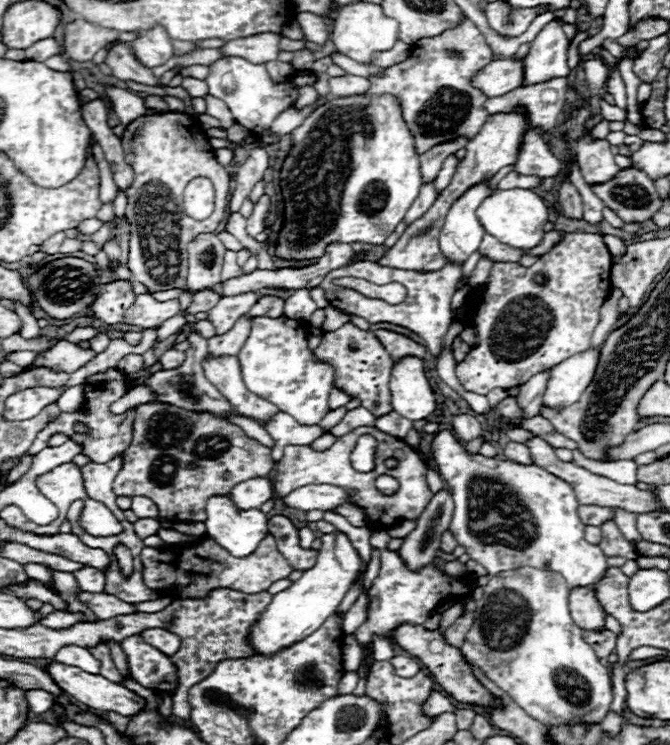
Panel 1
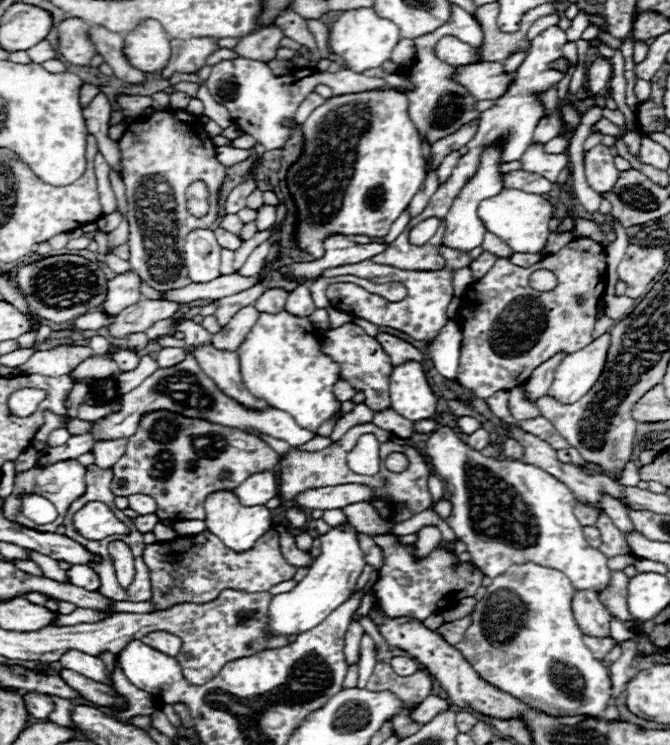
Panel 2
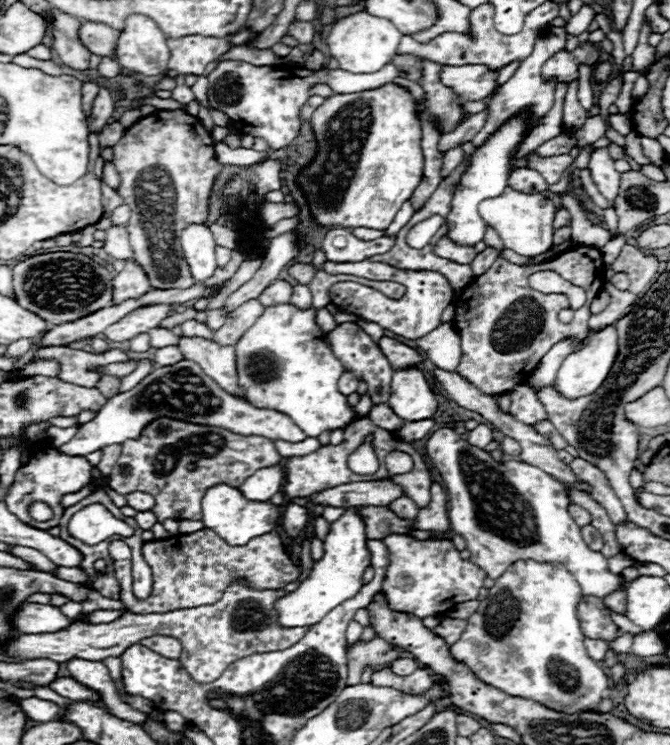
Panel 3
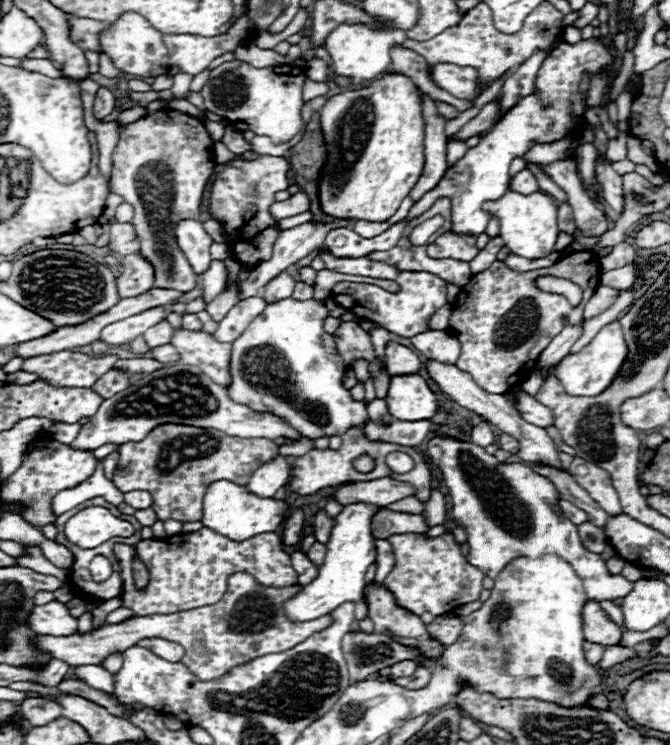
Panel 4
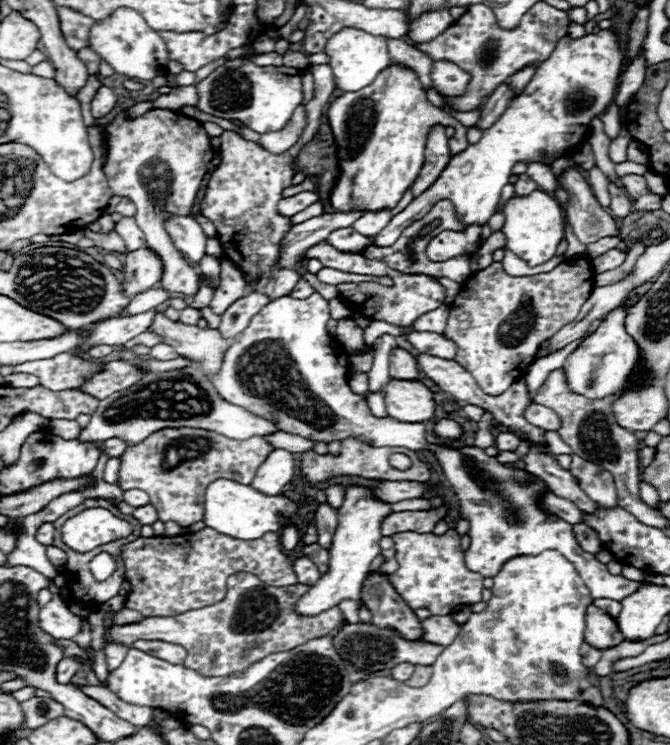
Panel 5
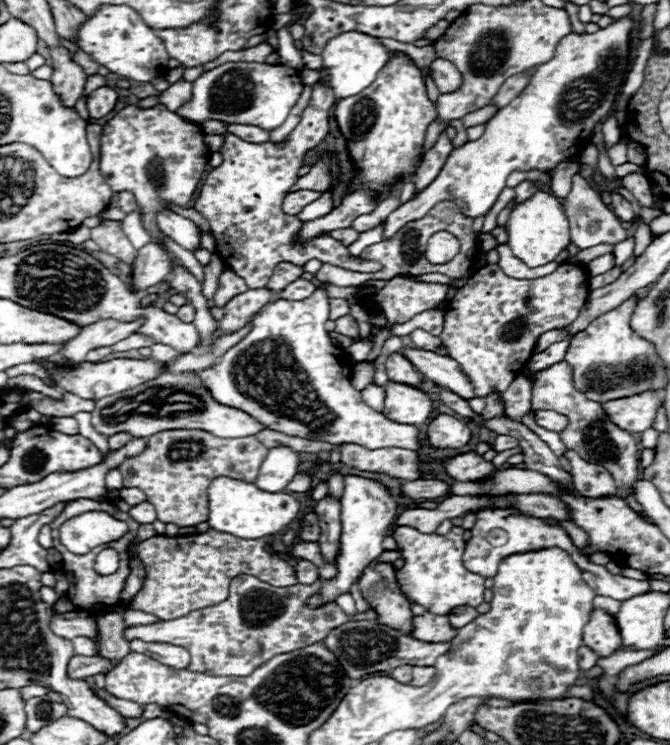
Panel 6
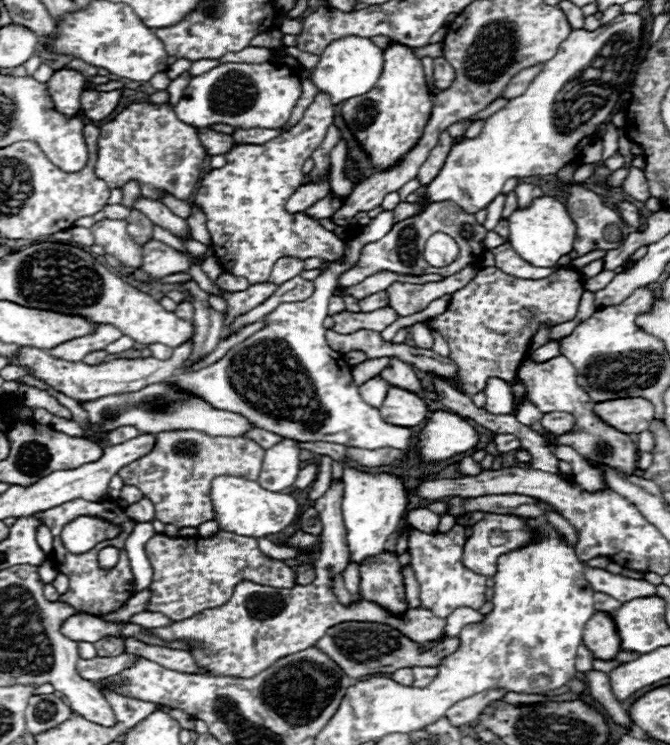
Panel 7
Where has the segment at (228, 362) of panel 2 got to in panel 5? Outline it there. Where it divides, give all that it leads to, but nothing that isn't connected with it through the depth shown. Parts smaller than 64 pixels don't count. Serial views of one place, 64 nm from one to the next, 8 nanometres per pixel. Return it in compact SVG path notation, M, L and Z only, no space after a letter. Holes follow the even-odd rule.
M156 312L148 332L158 334L162 342L170 344L180 356L194 360L206 374L220 370L224 352L230 348L228 340L222 338L218 330L200 330L198 326L174 322L162 312Z

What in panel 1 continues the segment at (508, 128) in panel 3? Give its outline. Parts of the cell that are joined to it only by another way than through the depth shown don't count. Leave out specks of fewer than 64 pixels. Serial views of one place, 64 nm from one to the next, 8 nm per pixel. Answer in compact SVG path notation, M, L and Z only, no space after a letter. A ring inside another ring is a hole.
M480 182L474 188L468 188L452 204L446 216L446 224L440 232L440 250L448 260L464 262L472 252L478 250L486 232L476 216L476 208L492 192L494 190L490 190L488 182Z

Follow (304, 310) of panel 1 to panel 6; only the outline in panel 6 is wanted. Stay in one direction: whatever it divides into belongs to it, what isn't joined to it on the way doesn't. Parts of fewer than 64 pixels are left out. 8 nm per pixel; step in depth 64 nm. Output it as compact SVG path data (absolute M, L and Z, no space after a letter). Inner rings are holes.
M298 278L292 284L288 284L284 290L276 292L274 294L274 300L282 300L282 298L284 300L304 300L304 298L312 296L314 290L316 290L316 286L312 282L308 282L304 278Z

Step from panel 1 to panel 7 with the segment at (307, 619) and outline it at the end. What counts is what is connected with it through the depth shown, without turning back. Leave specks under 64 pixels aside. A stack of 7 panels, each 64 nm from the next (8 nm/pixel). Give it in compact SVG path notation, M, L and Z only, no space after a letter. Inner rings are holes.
M344 466L344 498L342 498L342 516L346 526L346 540L350 556L356 562L362 562L368 556L374 556L384 550L386 540L394 534L404 520L410 504L410 490L404 484L404 478L394 472L368 474L356 468Z

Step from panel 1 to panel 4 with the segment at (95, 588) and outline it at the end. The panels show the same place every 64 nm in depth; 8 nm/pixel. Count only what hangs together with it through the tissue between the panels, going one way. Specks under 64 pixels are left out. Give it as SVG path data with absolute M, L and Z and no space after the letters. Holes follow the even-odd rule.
M24 546L24 548L26 548L28 552L26 552L24 556L18 556L18 558L16 558L16 564L20 564L20 566L28 566L28 568L40 572L40 574L56 576L58 580L68 582L70 572L68 572L68 570L62 570L62 568L56 568L54 564L50 564L50 562L44 558L44 554L42 554L42 550L40 550L38 546Z

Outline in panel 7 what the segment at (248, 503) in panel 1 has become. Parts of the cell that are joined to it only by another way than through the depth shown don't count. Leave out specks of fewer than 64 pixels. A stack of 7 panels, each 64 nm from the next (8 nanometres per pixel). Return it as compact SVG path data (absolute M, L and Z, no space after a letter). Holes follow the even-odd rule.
M282 438L266 450L258 482L262 488L280 492L290 488L300 472L300 448L292 438Z

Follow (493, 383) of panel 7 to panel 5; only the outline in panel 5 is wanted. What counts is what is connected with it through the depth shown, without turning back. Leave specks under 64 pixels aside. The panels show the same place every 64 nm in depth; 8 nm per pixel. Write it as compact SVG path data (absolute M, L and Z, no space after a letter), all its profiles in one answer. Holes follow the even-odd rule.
M484 412L482 420L478 422L478 430L475 433L474 445L486 449L494 445L495 438L491 434L492 430L492 414Z

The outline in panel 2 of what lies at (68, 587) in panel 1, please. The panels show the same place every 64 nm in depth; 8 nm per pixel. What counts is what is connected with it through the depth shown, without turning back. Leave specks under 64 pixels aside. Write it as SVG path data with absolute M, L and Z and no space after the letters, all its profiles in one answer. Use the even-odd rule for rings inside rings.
M28 550L28 560L36 562L36 564L40 566L42 574L46 574L48 578L54 578L54 580L64 580L64 582L68 582L68 578L64 576L64 570L58 566L58 562L56 562L56 560L52 560L52 558L44 556L44 554L38 554L38 552L30 552L30 550Z

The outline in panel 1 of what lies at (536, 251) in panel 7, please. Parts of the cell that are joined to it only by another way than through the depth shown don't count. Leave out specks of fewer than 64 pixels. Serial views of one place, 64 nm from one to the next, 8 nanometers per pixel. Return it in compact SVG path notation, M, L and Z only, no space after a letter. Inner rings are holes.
M510 188L510 190L496 190L492 196L488 196L476 210L476 216L488 234L496 236L500 242L512 248L526 252L542 242L544 224L548 222L548 208L536 192Z

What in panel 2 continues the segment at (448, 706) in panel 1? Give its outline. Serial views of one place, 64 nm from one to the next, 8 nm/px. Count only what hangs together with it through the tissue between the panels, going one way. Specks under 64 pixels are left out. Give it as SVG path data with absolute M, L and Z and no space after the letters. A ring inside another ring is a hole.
M428 696L428 698L412 712L410 718L412 718L416 724L426 724L426 722L430 722L438 712L444 712L444 710L448 710L446 700L442 700L442 698L438 698L438 696Z

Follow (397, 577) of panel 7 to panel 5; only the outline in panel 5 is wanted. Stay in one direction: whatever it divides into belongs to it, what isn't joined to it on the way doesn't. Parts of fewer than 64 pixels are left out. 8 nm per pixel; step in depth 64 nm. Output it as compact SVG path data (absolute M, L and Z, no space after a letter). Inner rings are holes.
M368 574L362 584L362 600L372 612L372 622L380 628L392 628L406 640L422 640L420 620L412 608L398 596L386 574Z

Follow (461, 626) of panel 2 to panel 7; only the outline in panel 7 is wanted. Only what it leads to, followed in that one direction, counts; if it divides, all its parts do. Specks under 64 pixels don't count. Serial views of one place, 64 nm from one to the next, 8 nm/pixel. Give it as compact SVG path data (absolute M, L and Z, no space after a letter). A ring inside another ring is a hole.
M332 480L330 488L322 498L314 502L314 508L320 514L322 522L322 550L316 562L316 580L308 586L294 586L294 588L270 588L252 582L240 582L232 594L232 600L224 604L224 608L204 610L200 616L192 616L188 620L174 622L166 628L152 628L164 640L200 640L202 648L192 650L196 662L202 668L212 670L214 674L222 676L236 676L236 678L252 678L266 668L270 668L276 660L296 654L300 650L310 648L324 632L342 622L378 622L388 624L402 632L412 642L426 642L436 640L442 634L446 624L444 618L434 616L428 608L408 608L402 616L392 616L386 608L366 598L344 606L338 602L332 582L336 574L344 574L348 566L348 544L346 544L346 528L342 518L342 494L344 482Z

